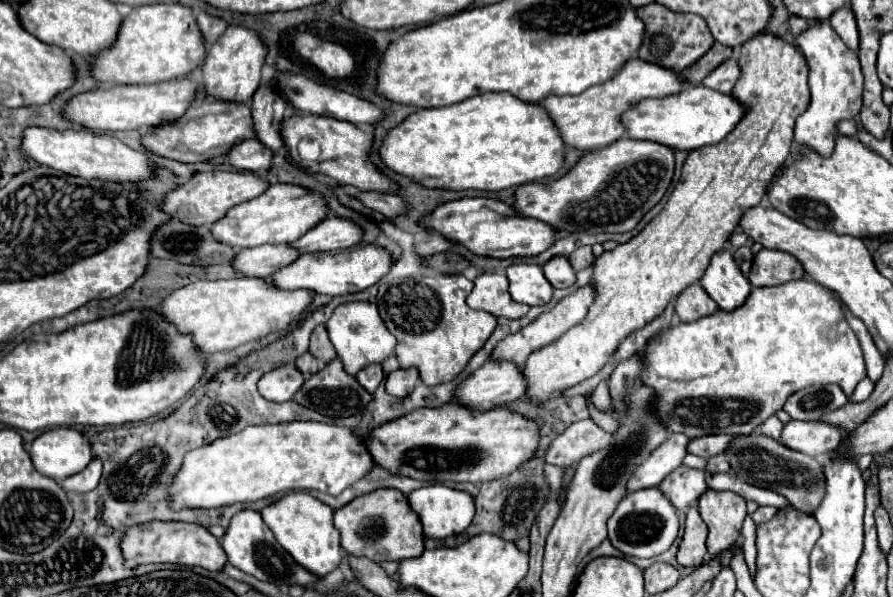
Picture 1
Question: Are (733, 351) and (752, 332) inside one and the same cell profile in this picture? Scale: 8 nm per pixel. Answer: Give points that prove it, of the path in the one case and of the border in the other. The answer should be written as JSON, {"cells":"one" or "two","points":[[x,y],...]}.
{"cells":"one","points":[[735,342]]}

